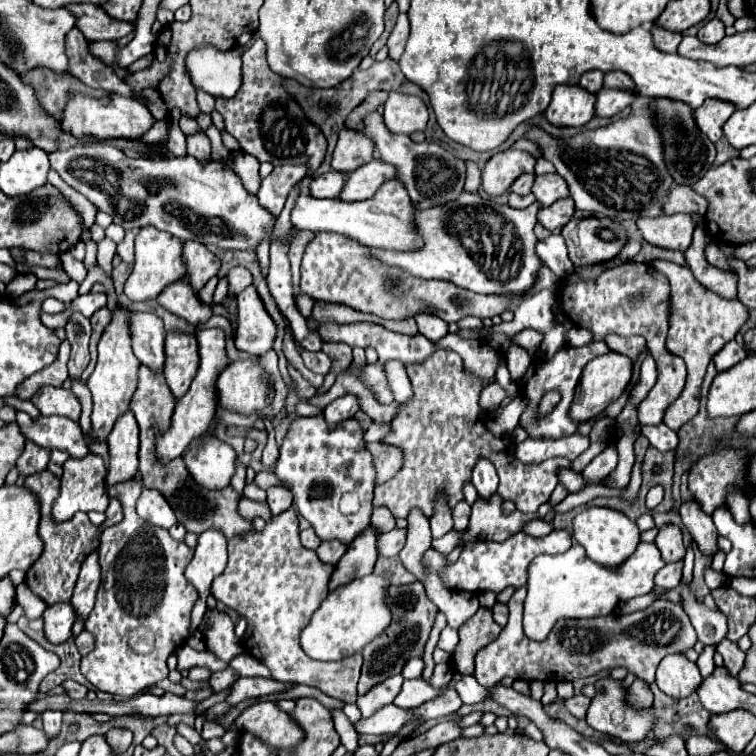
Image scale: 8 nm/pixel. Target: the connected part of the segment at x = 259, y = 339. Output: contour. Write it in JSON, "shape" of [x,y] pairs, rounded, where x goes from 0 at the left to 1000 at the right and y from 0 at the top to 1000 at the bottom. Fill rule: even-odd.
{"shape":[[[336,377],[315,390],[315,443],[312,459],[328,470],[349,470],[365,448],[365,427],[352,411]]]}

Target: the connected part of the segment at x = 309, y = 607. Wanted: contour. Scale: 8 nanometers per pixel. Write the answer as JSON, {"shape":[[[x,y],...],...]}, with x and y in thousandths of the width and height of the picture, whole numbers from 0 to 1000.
{"shape":[[[386,673],[360,681],[357,689],[352,689],[352,697],[347,702],[325,702],[320,708],[310,708],[302,716],[302,747],[294,761],[288,761],[280,771],[280,784],[288,795],[294,795],[302,806],[312,806],[328,824],[328,832],[320,843],[325,864],[331,864],[336,872],[349,877],[360,896],[368,901],[384,901],[384,903],[402,903],[410,909],[423,911],[426,917],[444,922],[455,930],[471,930],[471,903],[476,896],[476,882],[479,882],[479,864],[463,866],[452,874],[415,874],[402,866],[397,856],[397,835],[407,827],[407,819],[423,800],[423,792],[434,787],[434,771],[442,758],[442,747],[426,745],[418,734],[418,729],[405,726],[397,718],[394,710],[394,684]]]}

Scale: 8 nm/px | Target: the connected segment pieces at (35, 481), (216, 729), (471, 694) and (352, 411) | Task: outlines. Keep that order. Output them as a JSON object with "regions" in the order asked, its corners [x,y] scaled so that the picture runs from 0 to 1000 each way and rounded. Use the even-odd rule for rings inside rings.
{"regions":[[[[56,623],[56,626],[34,631],[32,644],[37,644],[37,649],[45,649],[48,660],[53,665],[50,708],[58,718],[56,734],[42,745],[42,750],[34,758],[34,774],[40,776],[40,782],[45,787],[58,792],[63,800],[71,800],[79,795],[93,795],[114,734],[130,724],[130,697],[116,689],[114,679],[101,679],[93,689],[85,689],[85,692],[69,692],[66,671],[79,649],[79,636],[66,623]]],[[[272,954],[270,956],[270,978],[280,978],[280,975],[294,975],[296,972],[296,962],[288,954]]],[[[623,893],[612,894],[608,901],[601,905],[594,902],[586,907],[585,911],[593,911],[593,909],[601,909],[601,911],[603,911],[612,931],[624,933],[646,923],[643,910],[636,907],[627,894]]],[[[455,522],[444,530],[439,530],[431,541],[429,541],[429,552],[434,557],[437,565],[442,565],[444,560],[471,549],[476,544],[476,528],[471,522]]]]}

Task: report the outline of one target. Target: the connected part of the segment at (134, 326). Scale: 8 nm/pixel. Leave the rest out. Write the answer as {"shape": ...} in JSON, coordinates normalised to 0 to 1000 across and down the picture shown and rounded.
{"shape":[[[172,414],[175,462],[185,480],[214,491],[217,485],[217,427],[201,414]]]}

